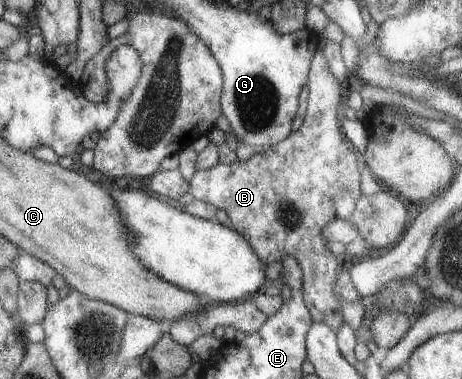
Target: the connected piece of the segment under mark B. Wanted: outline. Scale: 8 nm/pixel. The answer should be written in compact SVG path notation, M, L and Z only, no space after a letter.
M322 50L314 53L305 84L308 90L306 112L295 131L290 131L286 138L273 144L265 152L250 156L243 164L238 161L231 164L218 162L205 169L196 169L187 181L187 192L194 201L202 201L224 210L230 220L229 228L240 233L249 242L253 253L262 263L278 261L284 255L294 256L301 268L301 301L311 316L311 322L324 323L336 330L343 322L341 304L336 299L334 288L336 275L341 269L336 264L334 255L325 248L327 242L320 237L320 230L334 219L332 199L340 188L346 188L352 198L360 194L360 174L356 156L350 152L351 146L341 132L338 106L346 92L341 82L327 69Z

